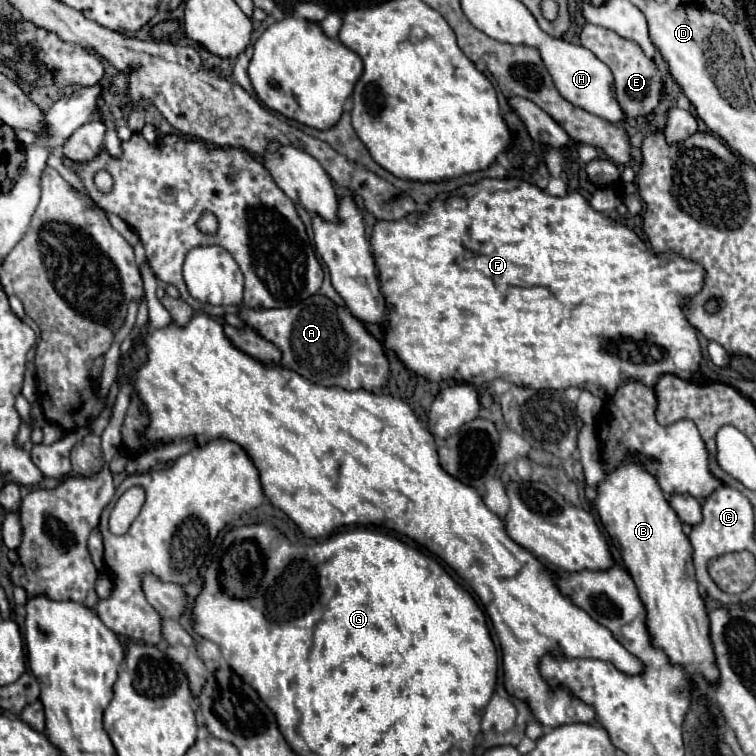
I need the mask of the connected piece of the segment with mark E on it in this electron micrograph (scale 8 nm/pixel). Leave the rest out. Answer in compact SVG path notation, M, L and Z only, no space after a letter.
M586 24L580 32L580 44L584 48L588 48L590 52L594 52L612 70L614 92L616 92L618 104L620 104L626 118L646 116L658 106L660 90L662 90L660 72L658 72L656 64L644 56L642 48L634 40L626 40L626 38L614 34L612 30L606 30L606 28L600 28L594 24Z

